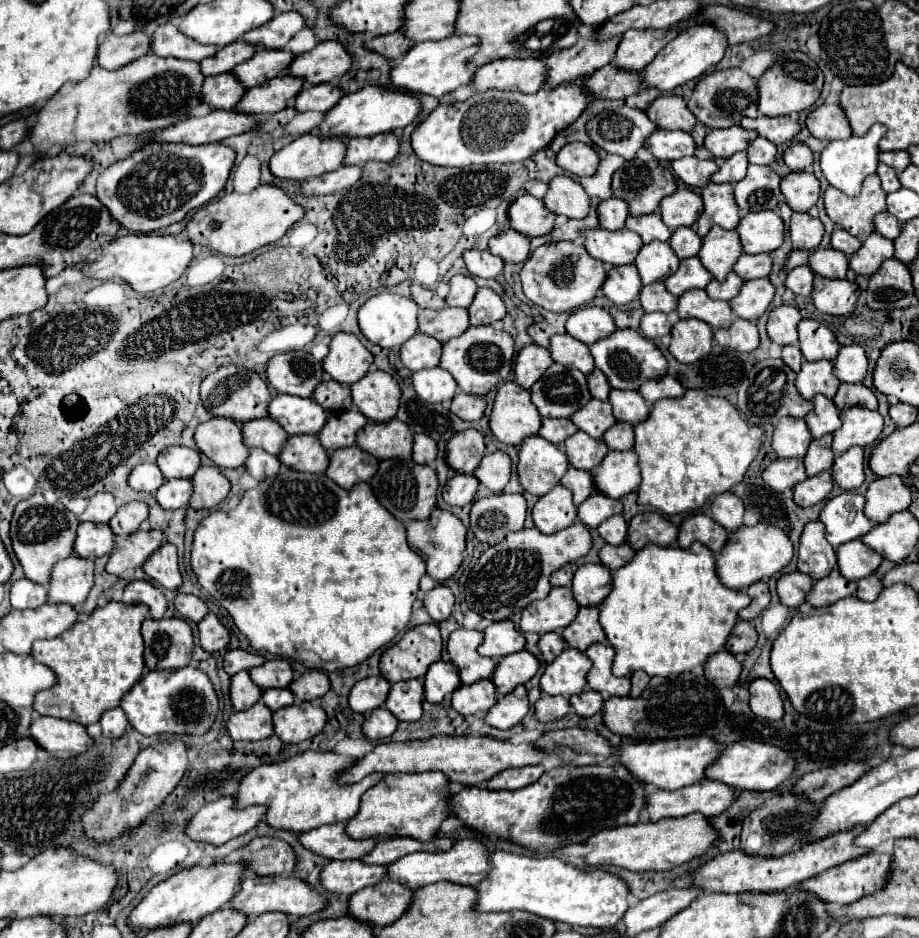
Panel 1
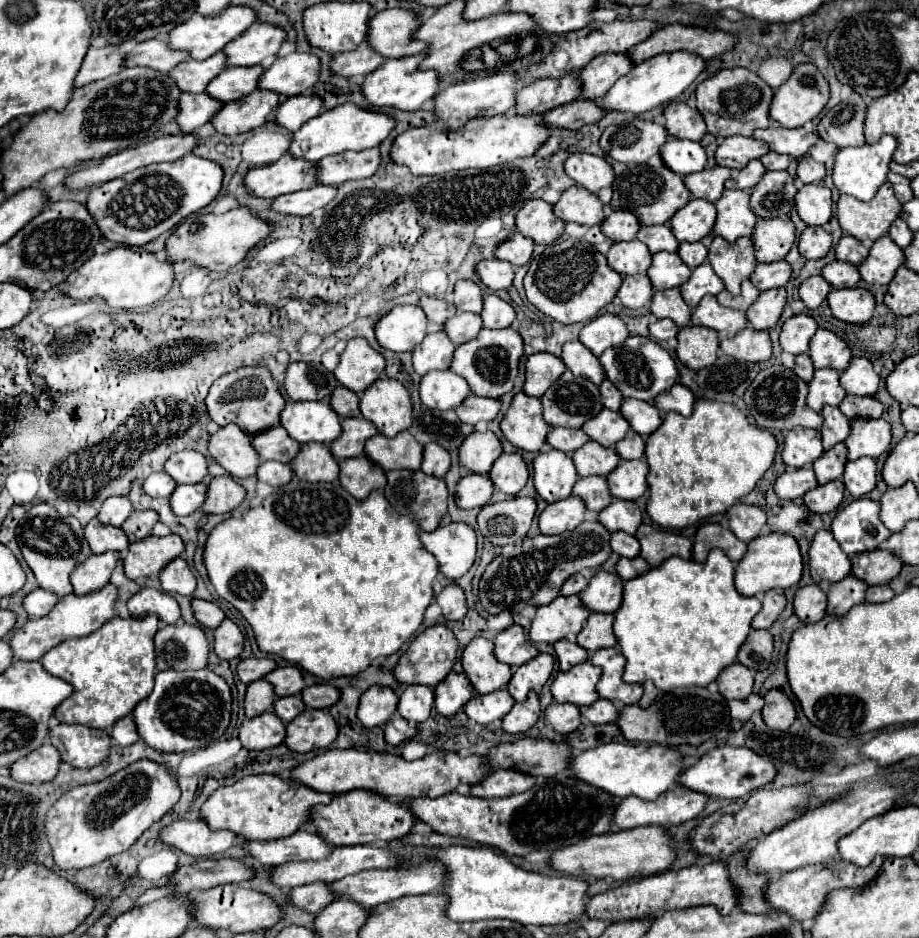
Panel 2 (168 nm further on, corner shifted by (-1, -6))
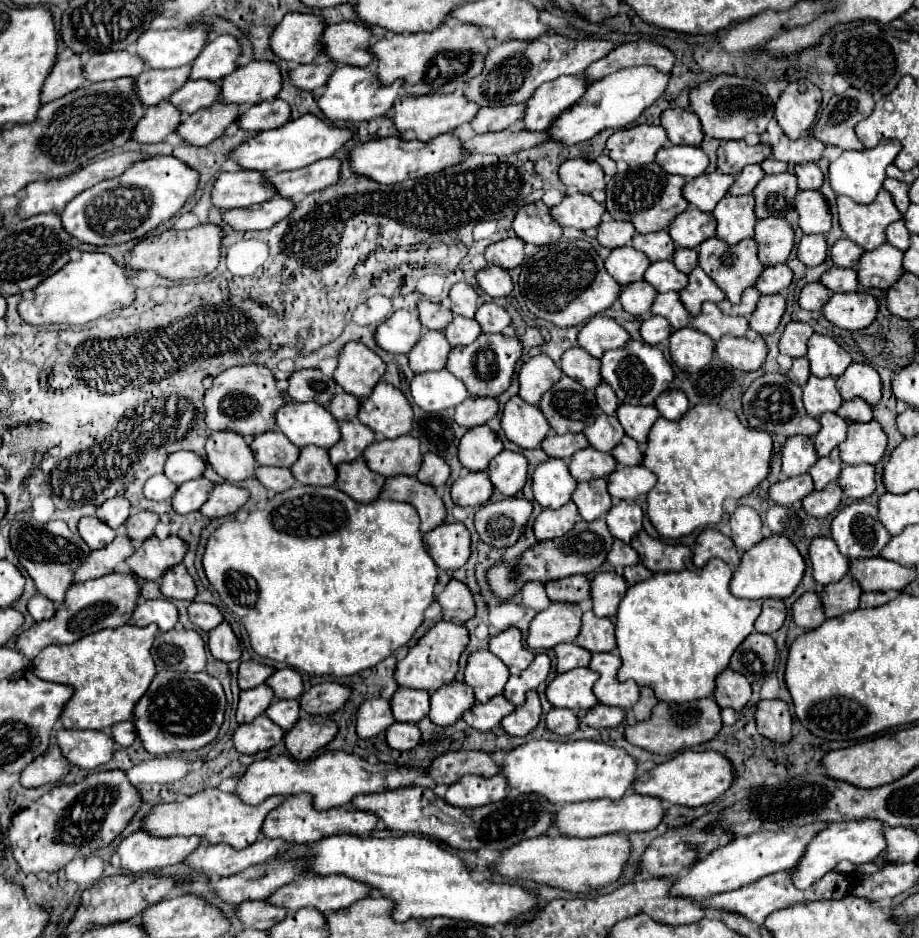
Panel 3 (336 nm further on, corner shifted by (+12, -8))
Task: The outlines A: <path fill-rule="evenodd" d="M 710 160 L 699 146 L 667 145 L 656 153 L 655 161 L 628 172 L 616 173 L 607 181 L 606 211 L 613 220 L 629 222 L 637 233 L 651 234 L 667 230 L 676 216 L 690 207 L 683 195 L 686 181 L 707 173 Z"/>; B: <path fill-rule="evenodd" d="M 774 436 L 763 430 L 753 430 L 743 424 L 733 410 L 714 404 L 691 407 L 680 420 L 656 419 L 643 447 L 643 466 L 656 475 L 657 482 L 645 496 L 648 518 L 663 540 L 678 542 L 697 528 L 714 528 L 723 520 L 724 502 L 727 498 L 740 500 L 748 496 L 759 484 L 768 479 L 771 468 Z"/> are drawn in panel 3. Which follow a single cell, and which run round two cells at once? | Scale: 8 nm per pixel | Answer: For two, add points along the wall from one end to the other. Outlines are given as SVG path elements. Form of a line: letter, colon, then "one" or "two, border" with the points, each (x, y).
A: two, border (655, 160), (669, 173), (682, 175), (687, 180)
B: one

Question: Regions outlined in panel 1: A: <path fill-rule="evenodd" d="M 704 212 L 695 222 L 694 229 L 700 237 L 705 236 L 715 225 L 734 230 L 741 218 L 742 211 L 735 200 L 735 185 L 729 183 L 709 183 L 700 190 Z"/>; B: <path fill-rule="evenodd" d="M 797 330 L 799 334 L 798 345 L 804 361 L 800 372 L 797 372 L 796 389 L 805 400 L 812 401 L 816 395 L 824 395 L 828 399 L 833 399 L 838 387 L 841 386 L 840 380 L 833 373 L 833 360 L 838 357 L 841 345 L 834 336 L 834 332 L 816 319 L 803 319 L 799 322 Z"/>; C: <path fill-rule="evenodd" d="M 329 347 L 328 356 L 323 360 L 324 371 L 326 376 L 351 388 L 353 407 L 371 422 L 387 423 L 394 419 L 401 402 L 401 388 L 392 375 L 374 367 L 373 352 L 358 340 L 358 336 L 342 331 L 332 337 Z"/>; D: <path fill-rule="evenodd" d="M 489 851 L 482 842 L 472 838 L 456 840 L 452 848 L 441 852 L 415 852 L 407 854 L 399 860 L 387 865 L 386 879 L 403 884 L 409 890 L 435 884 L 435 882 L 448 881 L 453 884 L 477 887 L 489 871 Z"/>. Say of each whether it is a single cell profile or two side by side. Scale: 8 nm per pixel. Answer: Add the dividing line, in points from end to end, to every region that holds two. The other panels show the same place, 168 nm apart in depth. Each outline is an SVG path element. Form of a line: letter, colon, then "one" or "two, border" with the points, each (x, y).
A: one
B: two, border (804, 360), (825, 358), (832, 361)
C: two, border (373, 365), (360, 379), (349, 386)
D: one

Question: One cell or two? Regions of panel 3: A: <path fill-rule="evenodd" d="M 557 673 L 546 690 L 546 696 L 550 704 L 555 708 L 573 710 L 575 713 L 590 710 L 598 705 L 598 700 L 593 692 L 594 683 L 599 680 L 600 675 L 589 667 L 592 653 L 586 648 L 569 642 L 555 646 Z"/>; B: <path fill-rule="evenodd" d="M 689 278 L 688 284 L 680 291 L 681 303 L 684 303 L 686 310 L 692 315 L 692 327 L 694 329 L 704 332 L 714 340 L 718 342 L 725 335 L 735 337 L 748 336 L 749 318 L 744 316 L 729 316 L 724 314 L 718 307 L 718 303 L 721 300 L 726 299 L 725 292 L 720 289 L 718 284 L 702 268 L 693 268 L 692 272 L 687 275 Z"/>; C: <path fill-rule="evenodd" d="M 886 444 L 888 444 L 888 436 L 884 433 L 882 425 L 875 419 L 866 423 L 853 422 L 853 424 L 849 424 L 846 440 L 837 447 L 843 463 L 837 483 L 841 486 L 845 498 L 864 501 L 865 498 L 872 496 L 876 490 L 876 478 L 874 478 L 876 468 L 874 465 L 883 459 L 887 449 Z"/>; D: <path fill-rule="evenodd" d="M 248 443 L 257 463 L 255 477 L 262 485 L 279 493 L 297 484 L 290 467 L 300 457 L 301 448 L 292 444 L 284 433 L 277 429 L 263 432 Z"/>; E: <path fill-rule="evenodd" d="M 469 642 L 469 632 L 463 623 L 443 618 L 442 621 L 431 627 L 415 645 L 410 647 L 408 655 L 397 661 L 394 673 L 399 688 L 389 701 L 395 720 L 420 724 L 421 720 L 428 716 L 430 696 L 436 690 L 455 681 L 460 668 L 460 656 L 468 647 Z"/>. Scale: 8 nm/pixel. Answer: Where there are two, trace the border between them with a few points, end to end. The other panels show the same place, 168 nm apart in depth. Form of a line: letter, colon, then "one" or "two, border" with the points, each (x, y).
A: two, border (588, 667), (574, 667), (558, 674)
B: two, border (717, 303), (708, 300), (700, 308), (700, 312), (693, 317)
C: two, border (843, 465), (856, 465), (860, 463), (873, 465)
D: two, border (257, 465), (284, 466), (289, 468)
E: two, border (399, 687), (407, 686), (424, 689), (430, 695)

